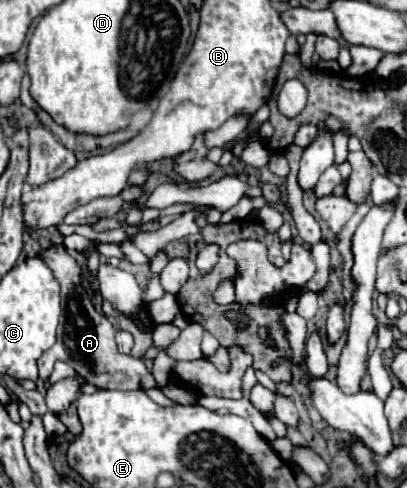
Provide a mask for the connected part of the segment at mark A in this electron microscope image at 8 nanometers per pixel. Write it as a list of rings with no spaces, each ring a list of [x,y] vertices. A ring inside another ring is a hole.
[[[64,245],[48,247],[42,255],[42,259],[48,263],[48,267],[54,271],[58,283],[60,283],[60,297],[62,297],[62,315],[58,325],[58,341],[52,349],[48,349],[40,361],[40,379],[48,379],[52,373],[52,367],[56,361],[70,363],[76,373],[90,385],[96,385],[98,389],[156,389],[156,381],[142,359],[132,359],[128,355],[122,355],[116,349],[114,341],[114,327],[112,323],[94,309],[92,295],[88,293],[88,287],[84,283],[82,271],[78,269],[76,261],[68,255]]]

